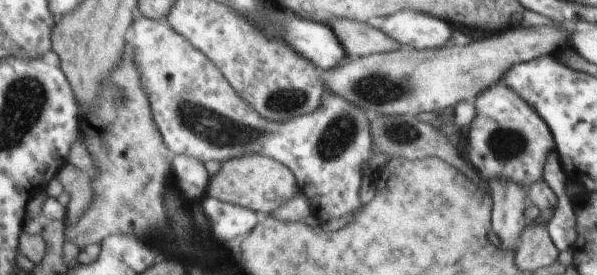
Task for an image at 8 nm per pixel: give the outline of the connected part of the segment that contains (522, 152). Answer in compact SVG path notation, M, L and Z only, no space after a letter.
M497 84L491 90L482 92L475 100L477 115L469 124L470 130L466 135L466 152L459 153L459 156L473 166L480 176L486 180L491 177L494 179L509 179L519 183L523 188L531 187L531 184L540 182L544 176L544 166L547 162L549 154L556 149L555 137L549 128L544 117L540 115L519 94L515 94L511 88L507 88L505 84Z

